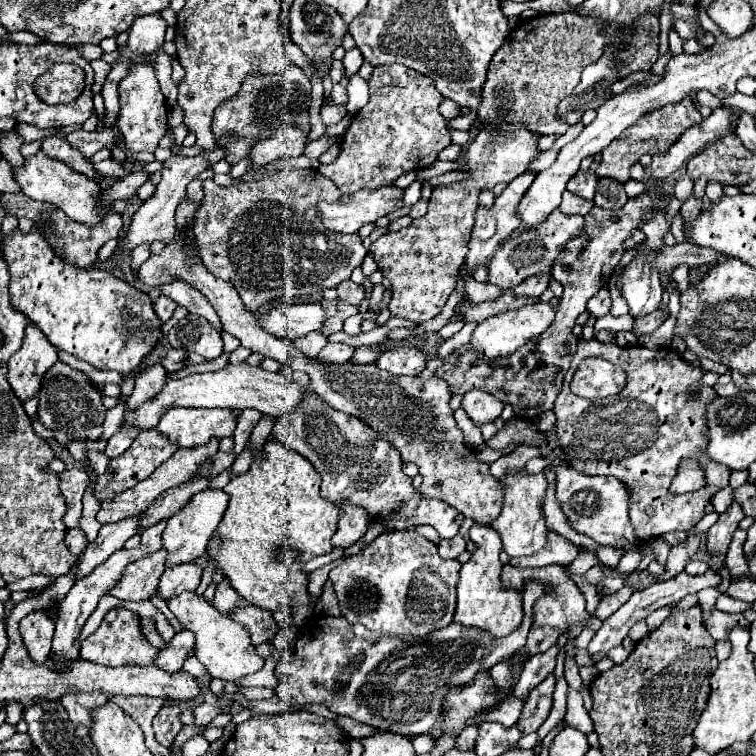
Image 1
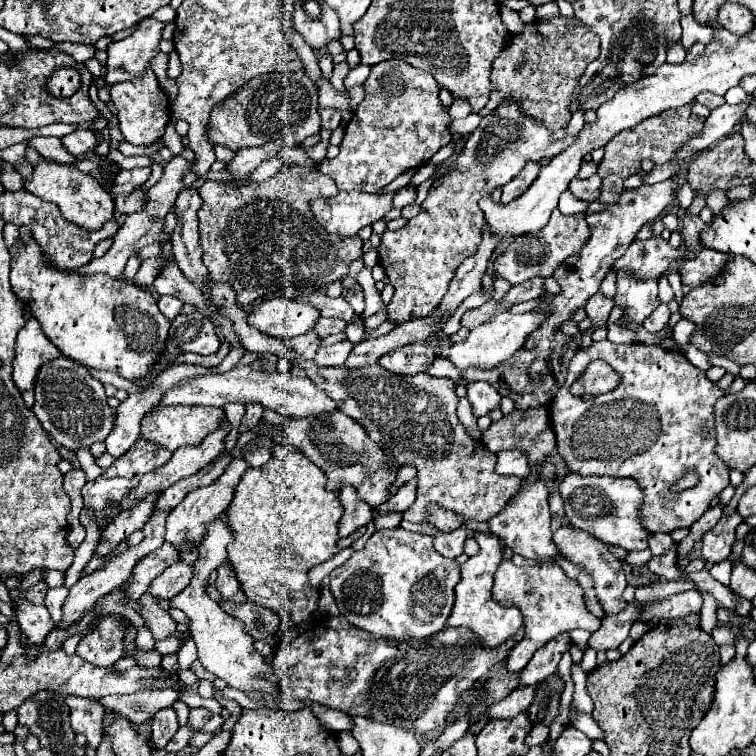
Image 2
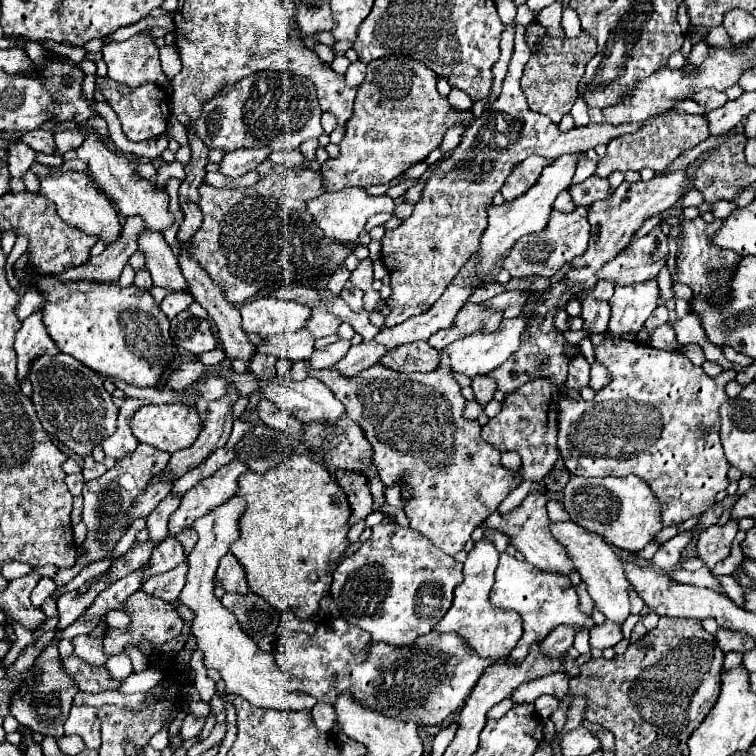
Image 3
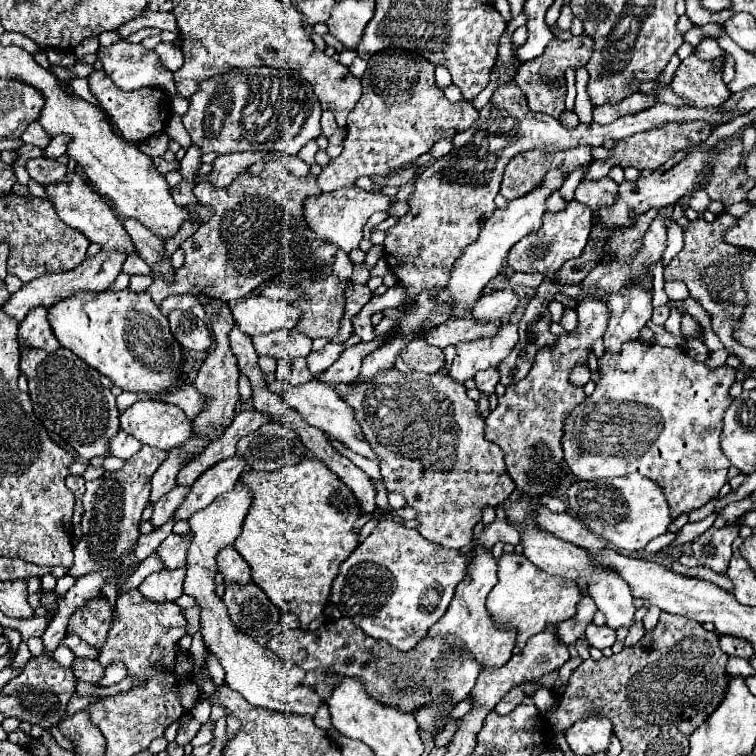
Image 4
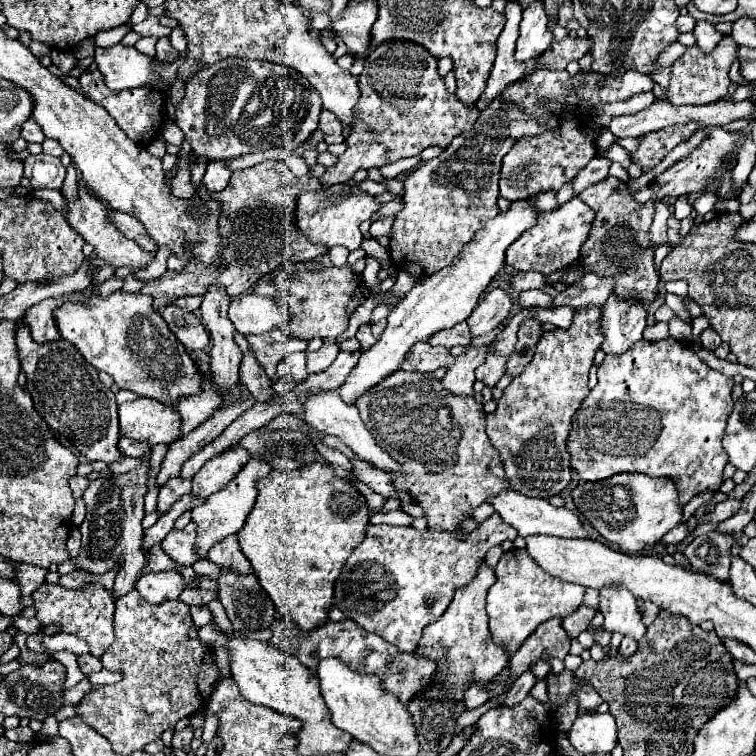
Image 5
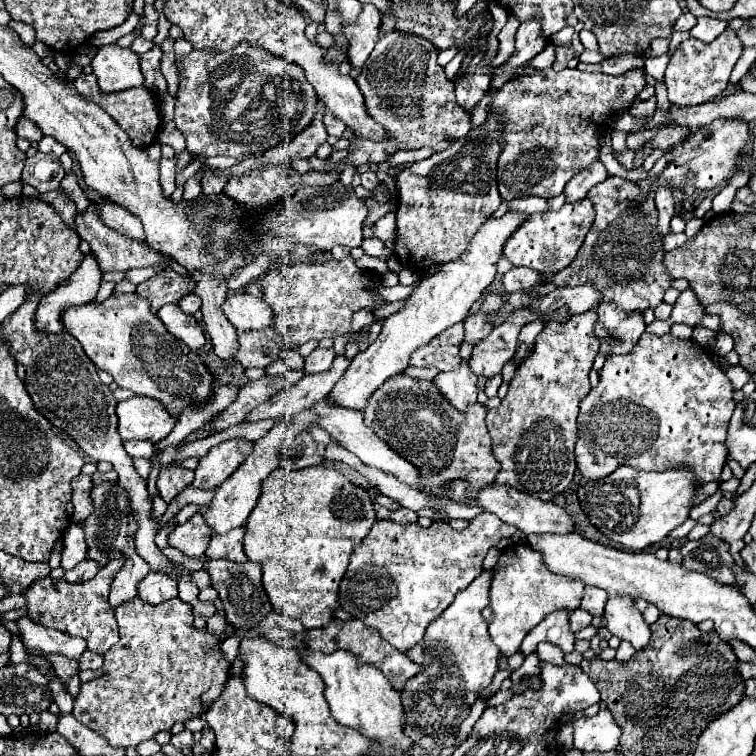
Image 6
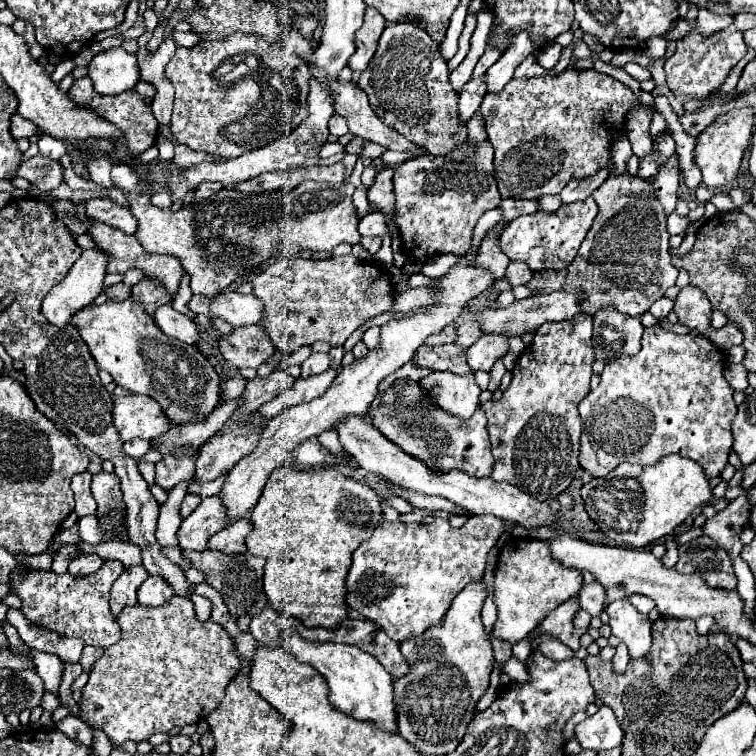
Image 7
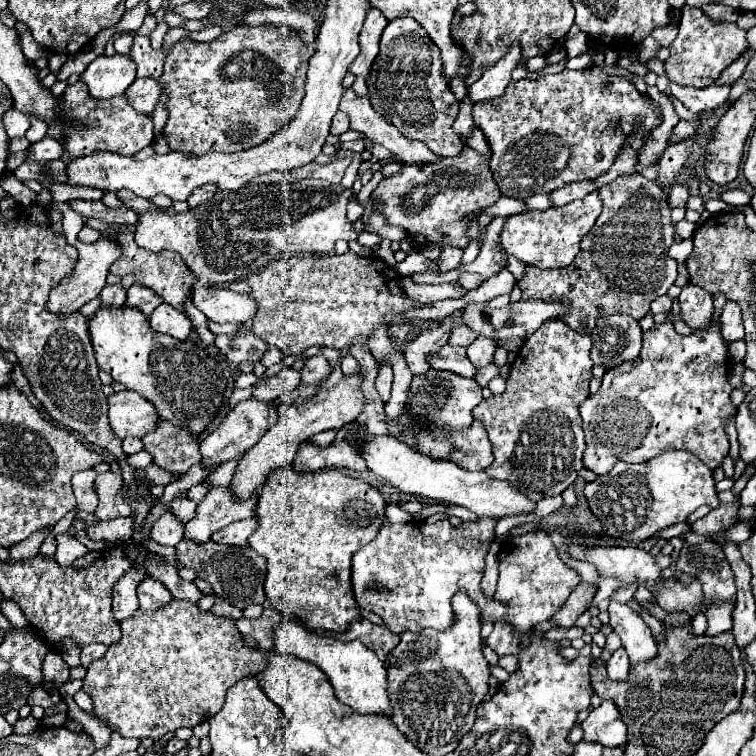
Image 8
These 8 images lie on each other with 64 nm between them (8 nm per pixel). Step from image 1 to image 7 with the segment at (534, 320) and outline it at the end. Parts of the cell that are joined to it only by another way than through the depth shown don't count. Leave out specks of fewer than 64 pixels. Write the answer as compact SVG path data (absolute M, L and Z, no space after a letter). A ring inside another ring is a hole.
M432 372L418 380L432 406L466 422L480 404L480 388L474 376L456 376L452 372Z

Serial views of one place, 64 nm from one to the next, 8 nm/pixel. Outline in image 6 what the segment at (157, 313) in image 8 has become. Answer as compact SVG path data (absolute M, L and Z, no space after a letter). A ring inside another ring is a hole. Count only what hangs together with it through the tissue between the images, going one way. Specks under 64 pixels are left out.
M168 304L168 306L162 306L156 314L166 330L176 336L178 340L182 340L188 348L192 350L198 350L202 344L204 344L204 332L202 332L202 326L194 320L194 316L182 312L182 308L178 304Z

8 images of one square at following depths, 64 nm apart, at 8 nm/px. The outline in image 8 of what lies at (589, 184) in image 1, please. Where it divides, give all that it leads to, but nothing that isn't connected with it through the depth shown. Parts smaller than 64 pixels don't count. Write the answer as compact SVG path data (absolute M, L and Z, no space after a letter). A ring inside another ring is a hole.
M640 174L624 176L608 186L600 188L600 198L604 202L604 210L598 216L592 230L582 240L582 252L576 256L576 260L560 270L540 270L536 266L526 266L524 276L516 282L522 290L522 298L528 300L558 300L566 308L566 314L560 316L562 322L566 322L572 330L578 334L588 334L594 330L596 320L600 316L610 314L628 314L634 320L642 320L646 314L650 314L650 302L662 294L674 284L676 280L676 260L668 256L668 248L674 244L676 228L670 218L670 204L668 194L662 186L656 182L646 180Z

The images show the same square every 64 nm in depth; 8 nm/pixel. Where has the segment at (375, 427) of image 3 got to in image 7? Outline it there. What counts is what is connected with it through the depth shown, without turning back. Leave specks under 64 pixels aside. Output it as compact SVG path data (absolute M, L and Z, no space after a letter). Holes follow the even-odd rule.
M408 382L408 388L402 392L402 396L396 396L392 388L382 394L382 402L374 412L374 426L404 452L424 460L430 468L456 468L472 476L490 476L492 472L494 458L486 432L486 416L476 410L468 422L460 424L460 420L452 420L452 416L446 412L432 408L426 392L416 382Z

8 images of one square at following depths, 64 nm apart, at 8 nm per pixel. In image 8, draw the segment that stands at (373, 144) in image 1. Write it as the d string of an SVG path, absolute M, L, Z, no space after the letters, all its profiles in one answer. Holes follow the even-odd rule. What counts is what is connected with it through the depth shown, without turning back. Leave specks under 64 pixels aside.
M400 16L390 20L388 26L384 28L380 38L380 54L376 56L376 64L372 64L372 76L368 76L366 84L370 88L372 106L380 114L384 114L400 132L404 132L406 137L426 142L428 148L438 156L456 156L460 148L464 148L464 144L452 130L452 122L458 116L458 100L454 98L454 92L444 80L440 68L442 68L440 50L436 48L436 44L432 44L424 28L412 16Z

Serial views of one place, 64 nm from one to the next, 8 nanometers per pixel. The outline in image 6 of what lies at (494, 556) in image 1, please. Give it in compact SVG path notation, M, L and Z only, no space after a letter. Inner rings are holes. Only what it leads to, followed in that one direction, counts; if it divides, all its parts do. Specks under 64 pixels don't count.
M482 572L468 588L456 594L456 600L450 604L450 608L444 610L444 616L440 616L436 624L428 626L428 632L424 634L424 638L416 646L406 650L406 656L414 664L420 664L424 670L416 674L412 680L408 680L400 692L402 706L404 706L404 734L424 752L438 754L444 748L456 746L460 724L468 718L470 708L478 698L478 692L492 682L498 670L500 650L496 648L496 644L492 644L490 634L488 634L488 624L484 622L480 614L482 608L490 600L488 596L490 582L492 582L492 572Z

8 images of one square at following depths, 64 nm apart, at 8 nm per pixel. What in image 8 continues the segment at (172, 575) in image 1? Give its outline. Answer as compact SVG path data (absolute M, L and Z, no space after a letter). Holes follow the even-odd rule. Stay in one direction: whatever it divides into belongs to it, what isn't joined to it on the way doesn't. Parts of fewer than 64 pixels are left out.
M146 578L140 582L138 588L138 600L140 600L140 610L142 612L154 612L156 608L162 608L172 600L172 594L164 588L160 580Z

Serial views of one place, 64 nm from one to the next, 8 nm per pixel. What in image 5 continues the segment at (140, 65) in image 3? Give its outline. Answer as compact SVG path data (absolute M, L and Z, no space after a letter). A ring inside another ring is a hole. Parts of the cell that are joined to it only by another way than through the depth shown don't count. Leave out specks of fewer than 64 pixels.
M110 46L110 48L96 48L94 64L102 72L104 84L110 90L128 90L146 84L156 84L158 76L162 76L164 86L170 86L170 80L177 76L178 68L186 59L188 51L179 52L177 59L168 70L162 64L152 66L152 58L140 54L134 46Z

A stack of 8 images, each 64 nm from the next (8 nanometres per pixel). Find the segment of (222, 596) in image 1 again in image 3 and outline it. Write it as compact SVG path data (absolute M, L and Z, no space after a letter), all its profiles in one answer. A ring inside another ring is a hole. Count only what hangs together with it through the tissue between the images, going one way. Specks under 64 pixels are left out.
M228 552L220 560L216 578L222 582L226 592L238 592L238 594L246 594L248 592L248 582L246 582L244 566L240 566L238 558L232 552Z

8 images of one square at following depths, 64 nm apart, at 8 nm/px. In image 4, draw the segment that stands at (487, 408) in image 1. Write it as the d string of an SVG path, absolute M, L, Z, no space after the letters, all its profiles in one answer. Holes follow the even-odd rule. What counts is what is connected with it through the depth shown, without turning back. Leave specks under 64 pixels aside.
M490 366L490 368L486 368L486 370L476 372L474 380L476 380L476 384L478 384L478 390L480 390L480 392L492 394L492 392L494 392L494 388L496 388L496 384L498 384L498 380L500 380L498 366Z

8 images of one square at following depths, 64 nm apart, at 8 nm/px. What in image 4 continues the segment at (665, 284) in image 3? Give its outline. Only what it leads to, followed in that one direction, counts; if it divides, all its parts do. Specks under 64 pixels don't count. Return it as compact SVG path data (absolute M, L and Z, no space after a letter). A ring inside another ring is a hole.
M673 222L667 229L667 247L663 253L662 264L666 264L683 248L684 245L684 232L683 229Z

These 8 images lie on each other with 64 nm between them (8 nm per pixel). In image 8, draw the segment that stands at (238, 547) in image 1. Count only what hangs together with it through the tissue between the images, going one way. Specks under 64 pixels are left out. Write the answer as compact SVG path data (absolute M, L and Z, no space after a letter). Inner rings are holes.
M282 468L280 472L272 474L262 486L256 506L260 526L248 538L248 544L268 562L264 588L271 607L287 618L304 620L304 624L312 630L322 628L330 632L344 632L352 622L360 622L362 610L352 592L350 560L358 548L370 544L378 536L384 524L384 512L386 502L376 488L338 470L296 472L292 468Z

